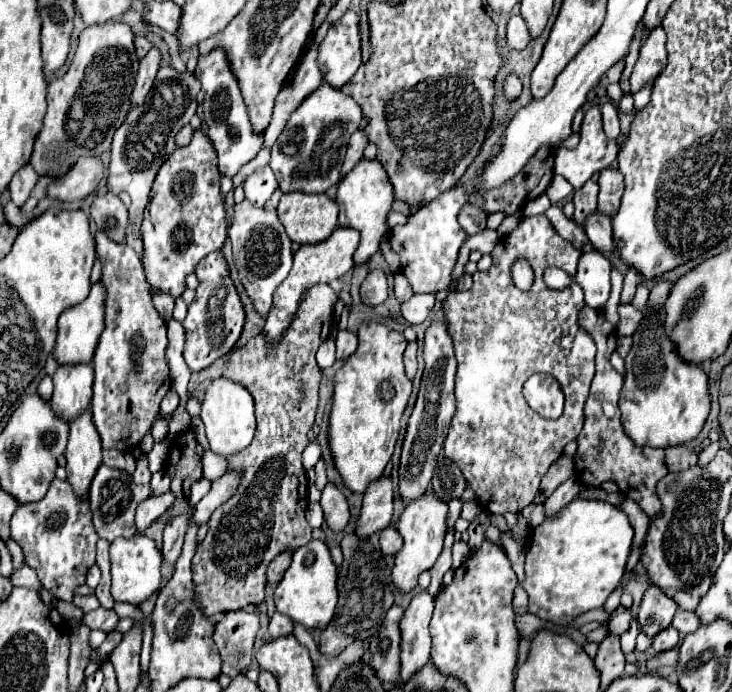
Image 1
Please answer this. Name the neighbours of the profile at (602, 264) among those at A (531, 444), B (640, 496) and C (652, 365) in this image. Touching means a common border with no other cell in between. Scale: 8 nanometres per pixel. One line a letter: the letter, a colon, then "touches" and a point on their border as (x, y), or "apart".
A: touches (582, 291)
B: touches (592, 308)
C: apart

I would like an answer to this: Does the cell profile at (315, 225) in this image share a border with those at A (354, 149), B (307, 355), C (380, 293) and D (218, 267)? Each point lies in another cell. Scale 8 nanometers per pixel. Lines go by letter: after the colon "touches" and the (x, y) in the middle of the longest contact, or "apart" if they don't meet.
A: apart
B: apart
C: apart
D: apart

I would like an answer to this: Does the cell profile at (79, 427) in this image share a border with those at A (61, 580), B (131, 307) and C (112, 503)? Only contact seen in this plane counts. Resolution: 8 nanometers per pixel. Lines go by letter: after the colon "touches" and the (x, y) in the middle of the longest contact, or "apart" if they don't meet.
A: touches (74, 490)
B: touches (96, 429)
C: touches (92, 478)

